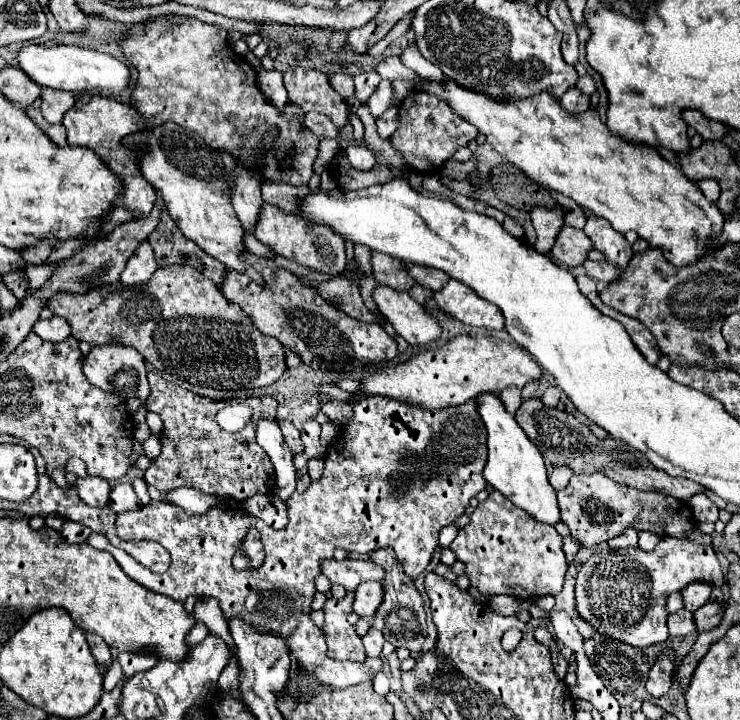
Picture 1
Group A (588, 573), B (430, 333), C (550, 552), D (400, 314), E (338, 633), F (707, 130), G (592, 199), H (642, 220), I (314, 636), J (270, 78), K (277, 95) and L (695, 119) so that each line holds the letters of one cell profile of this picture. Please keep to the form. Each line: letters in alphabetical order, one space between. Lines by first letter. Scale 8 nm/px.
A
B D
C
E
F L
G H
I
J K

